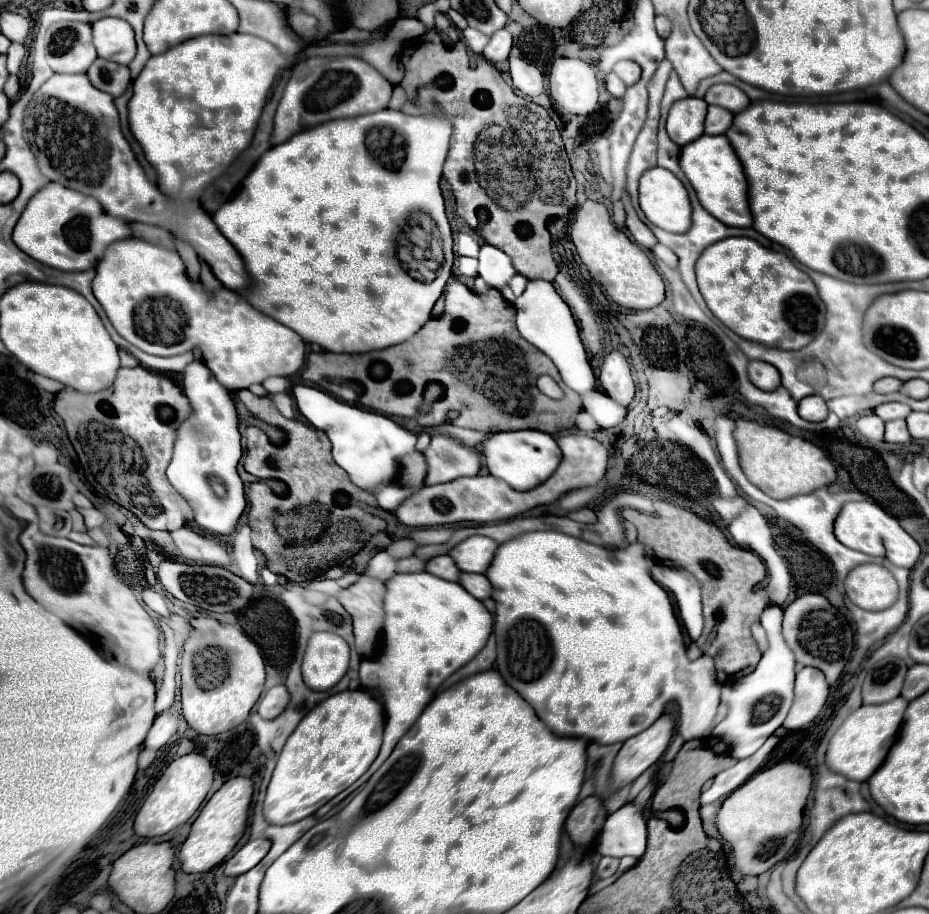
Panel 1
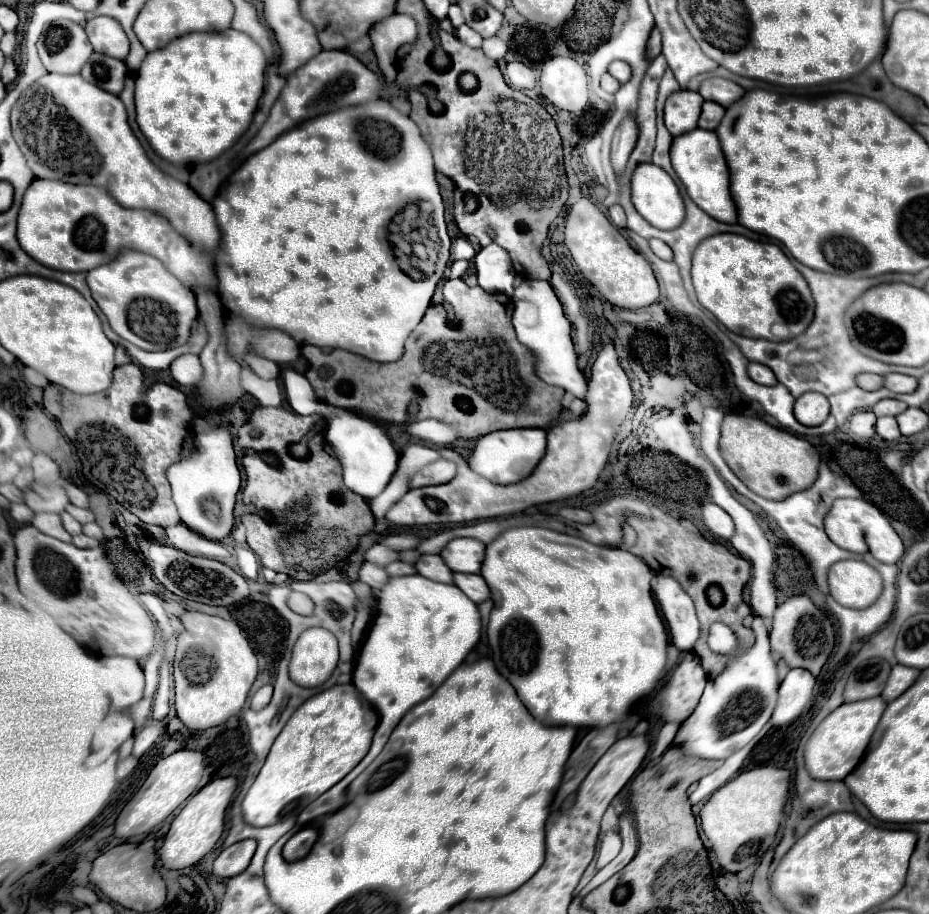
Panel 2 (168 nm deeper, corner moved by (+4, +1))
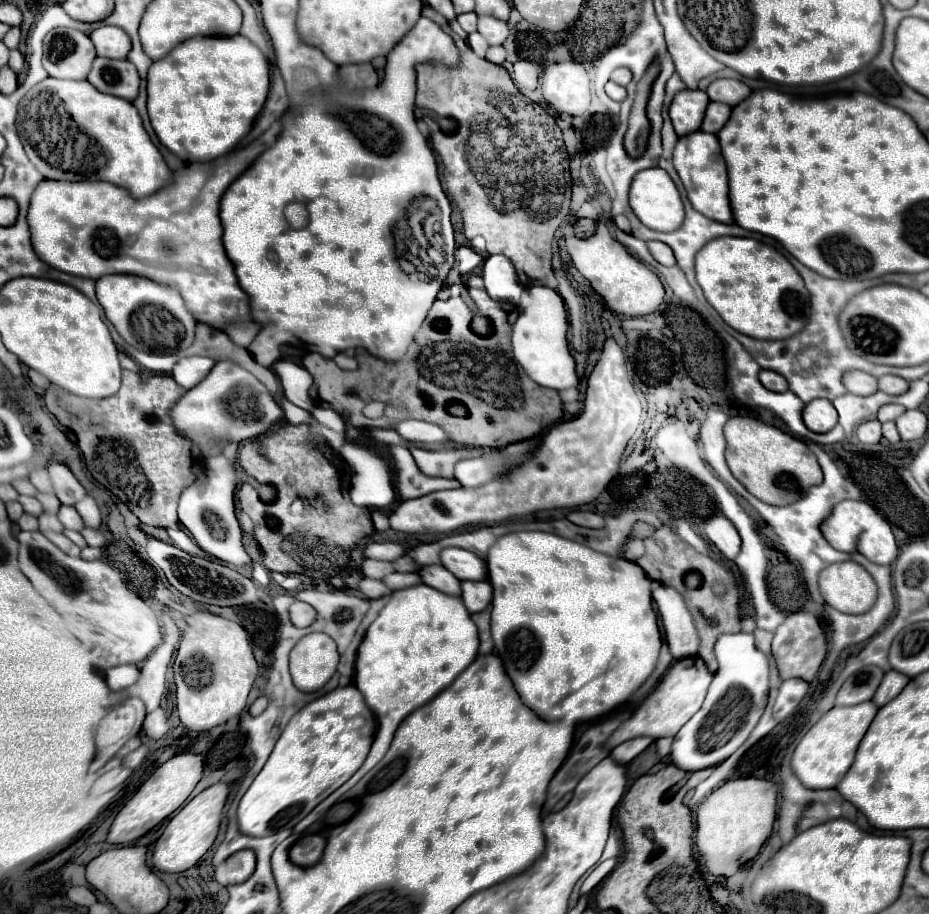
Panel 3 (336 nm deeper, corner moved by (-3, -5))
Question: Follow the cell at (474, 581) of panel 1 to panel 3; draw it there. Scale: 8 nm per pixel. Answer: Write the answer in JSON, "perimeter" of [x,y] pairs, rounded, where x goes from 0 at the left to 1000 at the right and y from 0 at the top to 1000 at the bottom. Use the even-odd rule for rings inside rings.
{"perimeter":[[[499,636],[497,638],[497,655],[506,671],[521,668],[530,655],[530,642],[525,636]]]}

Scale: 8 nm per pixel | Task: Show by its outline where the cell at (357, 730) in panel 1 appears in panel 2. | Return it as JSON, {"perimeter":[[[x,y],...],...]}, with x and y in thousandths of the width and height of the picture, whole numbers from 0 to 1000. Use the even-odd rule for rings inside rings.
{"perimeter":[[[378,747],[358,749],[333,763],[313,782],[268,861],[259,879],[264,900],[272,905],[294,903],[311,892],[311,883],[313,892],[320,892],[333,881],[335,870],[341,872],[365,857],[393,828],[406,789],[406,780]]]}

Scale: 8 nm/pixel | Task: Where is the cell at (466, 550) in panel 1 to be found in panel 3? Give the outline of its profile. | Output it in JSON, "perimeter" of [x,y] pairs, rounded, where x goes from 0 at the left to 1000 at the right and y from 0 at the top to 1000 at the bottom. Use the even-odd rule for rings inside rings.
{"perimeter":[[[484,598],[474,605],[474,612],[476,612],[476,618],[482,625],[487,625],[489,631],[495,636],[502,636],[502,633],[504,636],[521,636],[523,633],[521,614],[515,607],[510,607],[508,603]]]}

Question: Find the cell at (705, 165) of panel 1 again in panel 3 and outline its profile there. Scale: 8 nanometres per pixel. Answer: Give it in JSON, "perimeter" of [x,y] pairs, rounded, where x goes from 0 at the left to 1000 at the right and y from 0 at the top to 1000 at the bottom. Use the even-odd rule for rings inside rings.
{"perimeter":[[[747,143],[743,148],[736,148],[730,152],[726,163],[726,183],[736,200],[736,207],[741,211],[741,218],[749,231],[760,235],[762,240],[775,242],[775,244],[788,244],[788,231],[784,222],[784,191],[781,191],[781,178],[775,172],[775,156],[773,150],[758,143]]]}

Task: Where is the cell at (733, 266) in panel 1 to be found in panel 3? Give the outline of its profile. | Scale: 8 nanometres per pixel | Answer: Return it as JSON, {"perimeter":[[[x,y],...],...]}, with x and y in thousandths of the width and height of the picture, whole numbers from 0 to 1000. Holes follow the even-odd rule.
{"perimeter":[[[773,259],[751,275],[749,305],[781,356],[809,371],[848,371],[872,349],[872,321],[853,288],[833,270],[803,259]]]}

